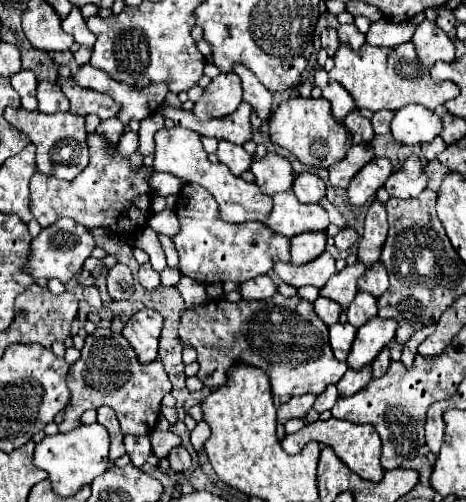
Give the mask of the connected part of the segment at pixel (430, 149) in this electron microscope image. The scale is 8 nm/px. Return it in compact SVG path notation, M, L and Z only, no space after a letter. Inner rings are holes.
M437 136L437 138L435 138L435 142L421 144L421 152L423 152L423 156L425 156L427 160L433 160L433 158L437 158L437 154L439 154L439 152L443 152L443 146L445 146L443 138L441 138L441 136Z

